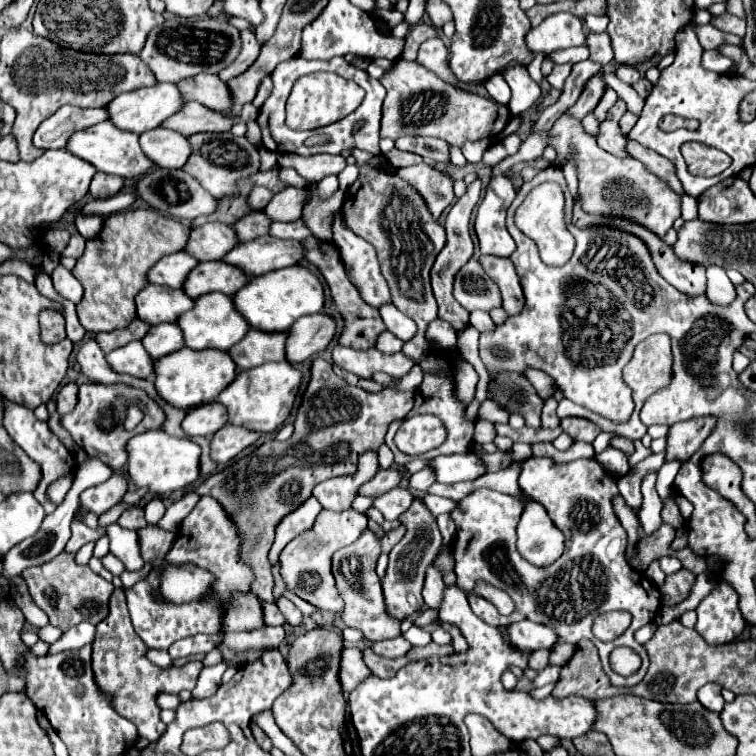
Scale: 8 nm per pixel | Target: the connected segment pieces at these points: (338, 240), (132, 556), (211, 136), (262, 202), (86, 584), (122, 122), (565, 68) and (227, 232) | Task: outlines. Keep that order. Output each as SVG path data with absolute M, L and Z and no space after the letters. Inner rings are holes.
M341 211L335 215L335 225L333 225L333 243L339 247L343 263L349 269L349 281L355 285L359 291L361 299L369 303L371 307L381 307L391 303L389 287L385 277L379 271L377 255L373 245L351 233L343 225L343 215Z
M113 523L107 527L107 537L111 541L111 553L123 561L127 571L143 569L145 561L141 559L137 531L127 531L127 529L121 529L117 523Z
M195 133L189 137L189 143L191 155L183 165L183 171L197 179L213 197L235 195L235 181L259 171L259 153L245 137L235 137L231 133Z
M253 187L249 197L247 197L247 205L251 211L263 211L265 205L273 199L273 191L265 189L265 187Z
M63 551L59 557L55 557L55 561L49 561L39 567L29 567L21 573L21 577L25 579L33 601L49 615L51 625L63 631L71 629L73 625L79 625L81 621L97 625L109 613L109 597L115 589L113 583L93 573L87 565L77 565L75 555L71 553Z
M157 83L155 87L141 87L135 91L121 93L105 109L109 111L109 121L115 127L131 133L143 133L147 129L159 127L171 113L177 113L181 107L183 107L183 101L177 87L173 83Z
M569 63L554 66L552 72L546 77L546 79L552 87L562 89L571 69L572 64Z
M205 223L191 229L185 251L197 261L221 259L237 243L235 231L223 223Z

